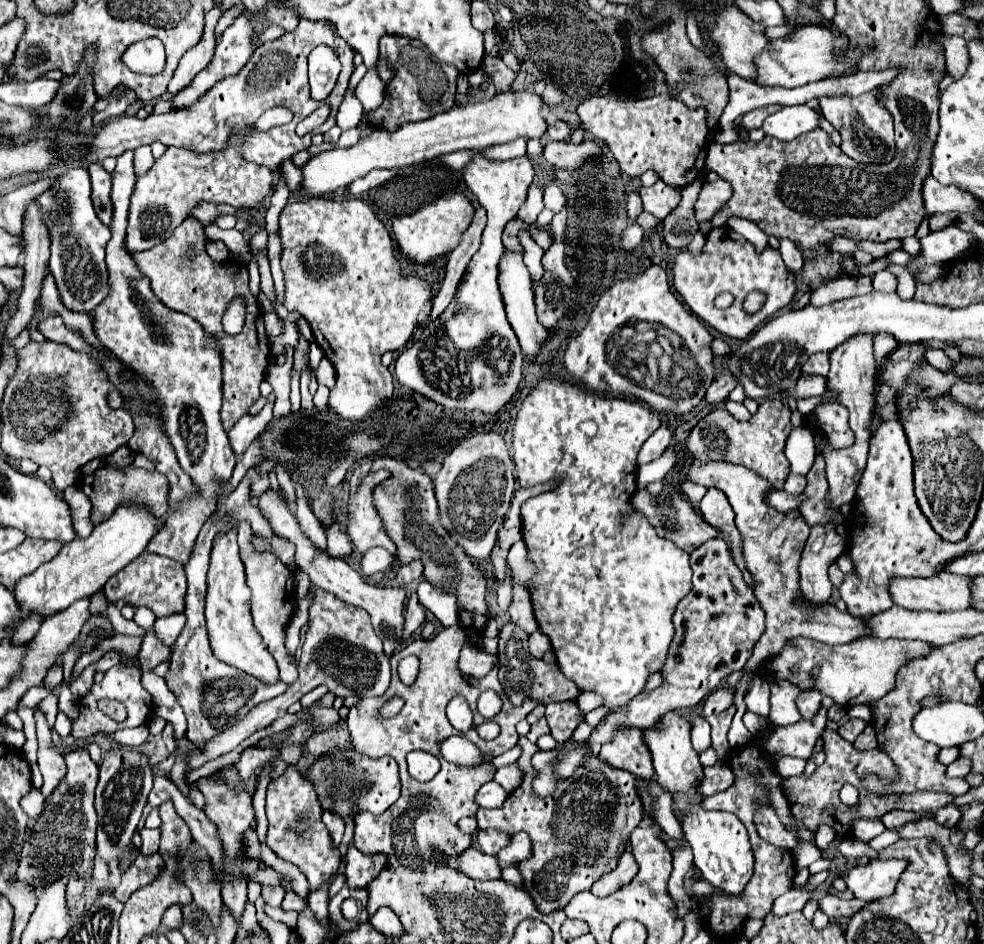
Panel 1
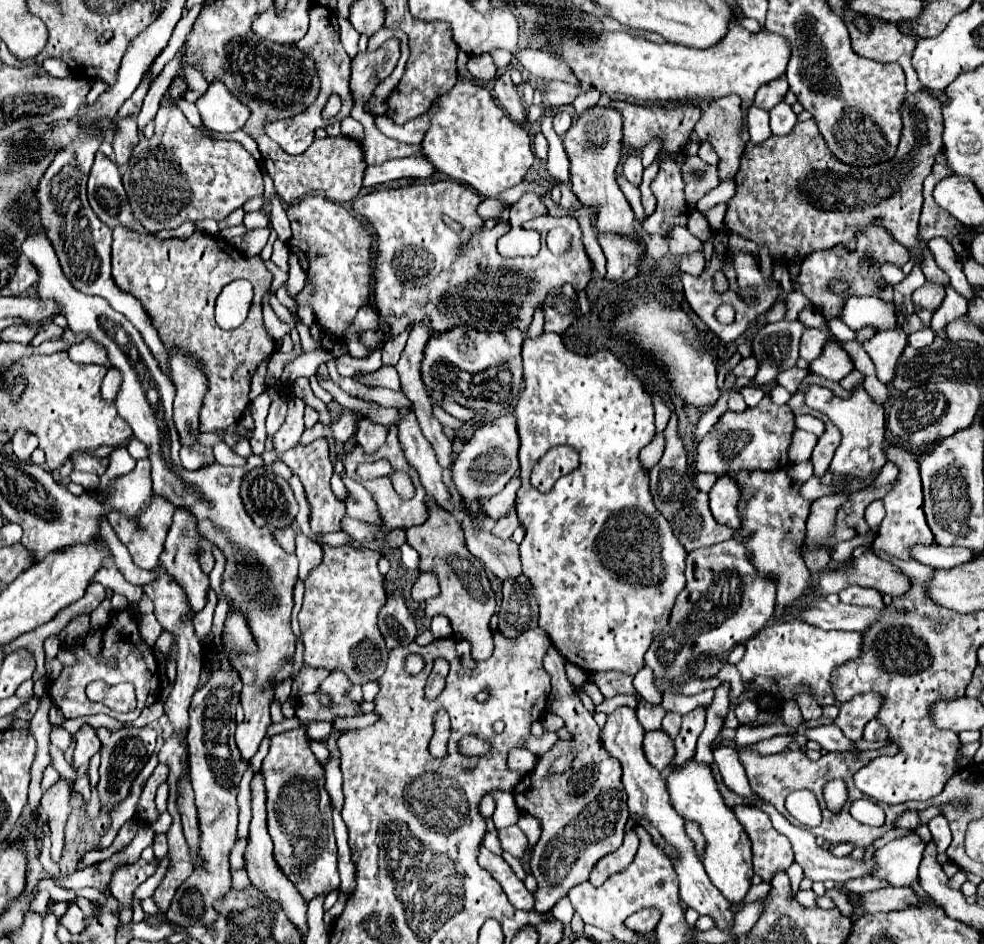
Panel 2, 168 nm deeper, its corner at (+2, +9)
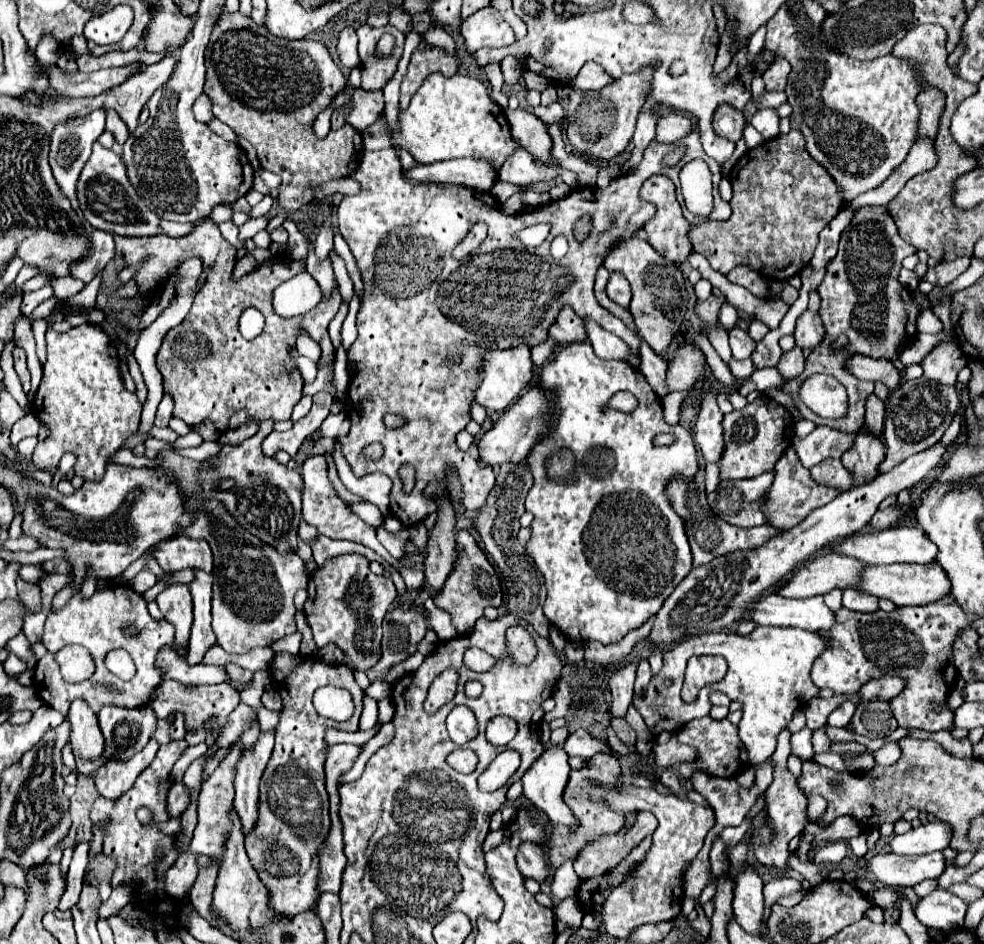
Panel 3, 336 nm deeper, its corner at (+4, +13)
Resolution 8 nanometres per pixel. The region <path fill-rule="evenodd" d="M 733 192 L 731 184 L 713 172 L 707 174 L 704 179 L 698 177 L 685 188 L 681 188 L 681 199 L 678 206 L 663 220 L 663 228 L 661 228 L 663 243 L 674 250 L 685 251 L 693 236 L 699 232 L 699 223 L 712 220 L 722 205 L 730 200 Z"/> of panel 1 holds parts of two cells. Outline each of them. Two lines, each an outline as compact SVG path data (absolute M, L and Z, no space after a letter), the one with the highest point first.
M707 174L703 179L703 186L694 203L694 215L698 223L713 219L713 216L723 204L726 204L734 192L731 184L718 174Z
M698 177L685 188L681 188L678 206L663 220L661 237L663 243L674 250L685 251L693 236L699 232L699 223L694 215L694 203L702 190L703 179Z

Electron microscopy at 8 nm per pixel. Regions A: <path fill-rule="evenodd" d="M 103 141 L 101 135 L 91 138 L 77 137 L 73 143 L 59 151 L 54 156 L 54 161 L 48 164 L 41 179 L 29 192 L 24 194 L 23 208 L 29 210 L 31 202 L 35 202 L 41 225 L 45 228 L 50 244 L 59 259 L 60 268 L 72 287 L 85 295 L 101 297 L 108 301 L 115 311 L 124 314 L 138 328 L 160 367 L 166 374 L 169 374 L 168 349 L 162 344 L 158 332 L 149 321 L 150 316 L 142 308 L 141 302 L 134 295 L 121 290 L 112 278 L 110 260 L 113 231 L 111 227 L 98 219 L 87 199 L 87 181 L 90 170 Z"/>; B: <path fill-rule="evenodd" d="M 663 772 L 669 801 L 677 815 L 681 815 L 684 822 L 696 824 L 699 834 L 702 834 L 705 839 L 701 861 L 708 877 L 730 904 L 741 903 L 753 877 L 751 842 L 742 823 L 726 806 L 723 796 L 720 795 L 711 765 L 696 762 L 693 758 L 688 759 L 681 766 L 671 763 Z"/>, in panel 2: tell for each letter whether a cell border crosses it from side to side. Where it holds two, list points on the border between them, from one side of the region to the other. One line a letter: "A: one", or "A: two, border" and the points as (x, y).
A: one
B: one

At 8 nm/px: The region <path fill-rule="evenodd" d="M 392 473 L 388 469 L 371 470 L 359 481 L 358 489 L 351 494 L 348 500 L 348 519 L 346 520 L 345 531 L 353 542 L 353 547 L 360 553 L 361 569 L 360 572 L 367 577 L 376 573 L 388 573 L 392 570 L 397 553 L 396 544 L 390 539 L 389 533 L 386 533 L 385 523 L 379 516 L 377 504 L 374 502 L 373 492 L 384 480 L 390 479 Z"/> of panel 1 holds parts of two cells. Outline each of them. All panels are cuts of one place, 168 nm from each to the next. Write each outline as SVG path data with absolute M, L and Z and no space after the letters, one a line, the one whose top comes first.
M388 469L371 470L361 478L355 493L349 496L348 519L344 530L360 554L372 547L386 549L392 555L397 553L396 544L390 539L389 533L386 533L385 523L379 516L373 498L374 489L391 476Z
M372 547L361 556L360 572L367 577L380 572L388 573L392 570L394 561L395 555L388 553L386 549Z

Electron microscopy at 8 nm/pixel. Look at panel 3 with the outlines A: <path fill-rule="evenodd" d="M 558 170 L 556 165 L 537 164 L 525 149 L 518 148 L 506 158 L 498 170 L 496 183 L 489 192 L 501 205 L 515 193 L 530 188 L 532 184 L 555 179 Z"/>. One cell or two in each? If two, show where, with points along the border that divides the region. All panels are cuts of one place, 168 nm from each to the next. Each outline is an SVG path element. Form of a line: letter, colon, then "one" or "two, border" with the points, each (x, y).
A: two, border (497, 180), (501, 179), (526, 187)

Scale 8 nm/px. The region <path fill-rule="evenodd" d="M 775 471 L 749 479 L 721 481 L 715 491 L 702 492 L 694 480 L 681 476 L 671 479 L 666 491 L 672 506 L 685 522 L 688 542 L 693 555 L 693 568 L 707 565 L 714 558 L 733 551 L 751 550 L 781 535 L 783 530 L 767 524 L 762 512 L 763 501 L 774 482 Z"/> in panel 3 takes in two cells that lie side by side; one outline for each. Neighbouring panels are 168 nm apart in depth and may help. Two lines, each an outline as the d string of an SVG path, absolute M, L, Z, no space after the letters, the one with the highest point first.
M772 470L754 478L721 481L715 491L707 493L710 510L741 529L767 524L762 505L774 478Z
M677 476L677 478L671 479L668 486L666 486L666 491L671 499L672 506L685 522L687 538L693 555L693 568L707 565L714 558L728 555L733 551L745 551L761 547L769 539L775 539L775 536L783 533L783 530L777 529L777 527L770 524L750 529L741 529L735 525L729 525L726 521L720 519L718 515L713 514L708 505L707 492L700 491L694 480L687 480Z

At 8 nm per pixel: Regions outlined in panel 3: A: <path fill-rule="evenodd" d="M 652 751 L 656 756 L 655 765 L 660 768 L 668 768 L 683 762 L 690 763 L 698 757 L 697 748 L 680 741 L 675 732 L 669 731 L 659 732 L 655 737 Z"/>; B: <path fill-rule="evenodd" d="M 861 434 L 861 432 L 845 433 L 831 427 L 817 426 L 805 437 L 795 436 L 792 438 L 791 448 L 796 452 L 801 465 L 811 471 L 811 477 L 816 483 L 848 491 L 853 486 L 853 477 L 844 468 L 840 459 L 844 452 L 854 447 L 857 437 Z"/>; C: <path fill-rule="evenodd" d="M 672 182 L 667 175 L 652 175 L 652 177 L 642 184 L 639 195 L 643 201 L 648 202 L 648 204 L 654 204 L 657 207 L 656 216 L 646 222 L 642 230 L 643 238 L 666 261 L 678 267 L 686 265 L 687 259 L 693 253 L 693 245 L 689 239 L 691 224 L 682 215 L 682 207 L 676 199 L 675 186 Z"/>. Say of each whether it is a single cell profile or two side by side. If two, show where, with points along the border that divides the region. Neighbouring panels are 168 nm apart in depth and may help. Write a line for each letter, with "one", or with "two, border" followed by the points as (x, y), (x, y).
A: one
B: two, border (839, 459), (825, 458), (809, 470)
C: one

